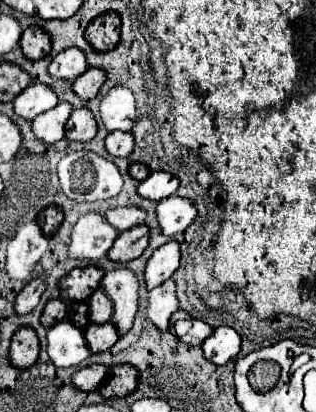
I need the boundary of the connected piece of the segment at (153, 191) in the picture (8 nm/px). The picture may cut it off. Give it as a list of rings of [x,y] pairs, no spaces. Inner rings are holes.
[[[154,171],[142,183],[138,183],[136,191],[138,191],[140,197],[158,203],[158,201],[174,195],[176,189],[178,189],[178,185],[180,185],[180,181],[176,177],[172,177],[170,173]]]

